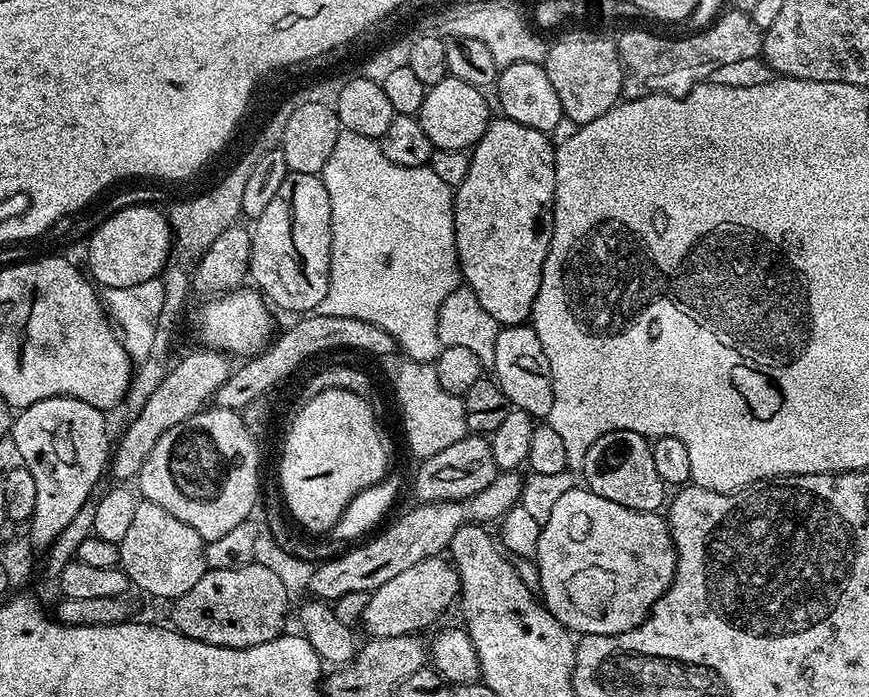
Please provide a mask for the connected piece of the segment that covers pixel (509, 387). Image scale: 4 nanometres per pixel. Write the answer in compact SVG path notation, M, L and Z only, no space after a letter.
M527 323L501 327L494 347L494 380L512 408L521 408L534 418L547 418L550 406L554 406L554 386L550 374L550 362L546 362L546 350L538 342L538 334Z

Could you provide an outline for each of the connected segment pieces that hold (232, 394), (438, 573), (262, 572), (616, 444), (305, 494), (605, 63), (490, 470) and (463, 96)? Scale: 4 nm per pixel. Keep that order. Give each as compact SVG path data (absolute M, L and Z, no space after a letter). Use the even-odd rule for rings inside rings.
M304 314L296 320L284 333L277 335L275 339L268 344L263 351L255 356L245 359L240 369L233 371L229 375L228 380L216 392L214 400L221 408L230 408L233 410L242 410L250 402L254 402L254 398L259 396L268 396L271 388L276 388L299 364L307 362L311 356L316 356L319 352L336 352L339 348L353 348L356 352L369 352L372 356L388 356L394 352L394 341L392 335L386 330L382 330L378 326L374 326L370 322L362 322L362 318L338 318L337 316L322 316L319 314Z
M427 556L422 562L418 562L414 566L410 566L410 570L402 570L402 574L397 574L395 578L390 578L390 582L386 582L386 586L378 586L378 590L370 593L368 601L366 602L366 610L364 611L364 618L362 621L362 628L368 631L369 637L375 638L381 636L382 638L394 638L395 636L411 636L413 634L423 633L423 628L428 628L448 607L457 603L460 594L460 575L456 573L455 567L447 559L440 556Z
M255 562L234 570L207 569L191 590L171 601L171 627L186 638L223 648L262 646L284 631L290 596L281 579Z
M614 430L610 434L602 434L602 438L586 450L582 475L583 483L590 491L610 502L618 502L618 506L639 512L660 512L665 507L666 486L662 478L658 478L649 437L634 430Z
M326 390L314 398L304 400L297 410L288 437L284 440L284 453L280 456L280 492L288 512L308 532L331 533L335 524L342 518L347 504L362 490L383 480L388 467L388 452L376 425L369 401L358 394L346 390Z
M572 36L569 40L560 40L557 44L553 43L548 49L546 58L544 59L544 69L546 75L550 78L550 82L554 85L554 90L558 93L558 102L562 102L562 110L565 117L570 121L573 120L573 125L579 126L586 122L594 122L594 118L602 118L602 114L606 114L606 110L610 110L616 104L619 104L622 99L622 93L624 90L624 67L620 61L620 50L615 39L607 40L604 36Z
M467 434L454 445L419 461L416 481L412 488L416 491L416 500L420 502L439 502L441 500L468 500L478 490L486 490L498 474L494 454L490 451L490 439L487 435Z
M447 76L433 88L427 89L424 101L418 113L422 130L426 130L426 138L430 138L433 149L471 150L486 134L490 123L488 116L488 100L481 89L470 86L470 82L462 82L462 78Z

